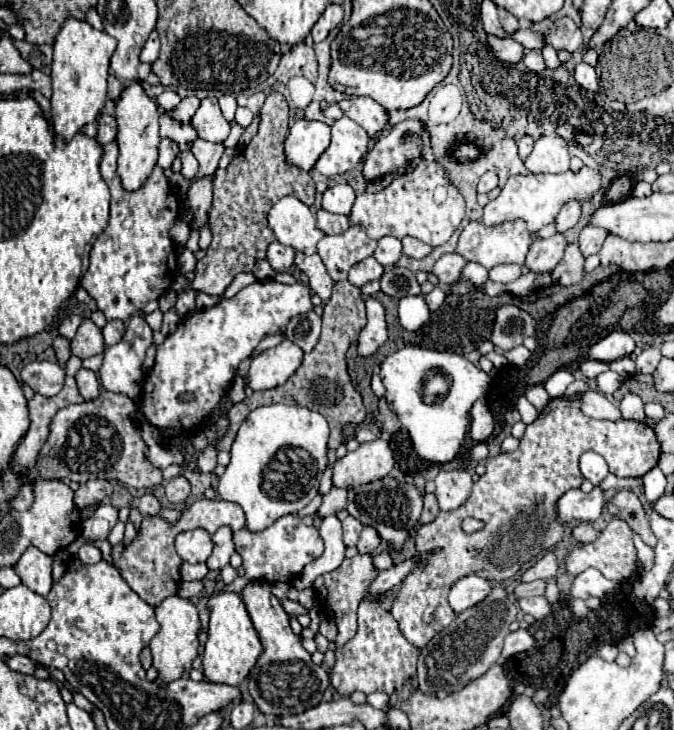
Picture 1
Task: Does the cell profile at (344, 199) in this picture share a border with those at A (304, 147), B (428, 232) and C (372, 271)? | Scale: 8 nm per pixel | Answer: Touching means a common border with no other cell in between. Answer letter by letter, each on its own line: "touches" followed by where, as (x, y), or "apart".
A: apart
B: touches (352, 206)
C: apart

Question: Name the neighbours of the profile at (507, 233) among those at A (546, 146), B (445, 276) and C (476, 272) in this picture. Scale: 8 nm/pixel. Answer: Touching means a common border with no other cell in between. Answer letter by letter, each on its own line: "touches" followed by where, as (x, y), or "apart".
A: apart
B: touches (461, 256)
C: touches (480, 263)

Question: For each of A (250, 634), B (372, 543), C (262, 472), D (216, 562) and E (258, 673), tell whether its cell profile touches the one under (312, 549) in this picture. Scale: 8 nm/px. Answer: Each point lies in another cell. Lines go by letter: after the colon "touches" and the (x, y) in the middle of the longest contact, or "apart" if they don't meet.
A: touches (230, 592)
B: apart
C: touches (270, 524)
D: touches (233, 541)
E: touches (255, 581)

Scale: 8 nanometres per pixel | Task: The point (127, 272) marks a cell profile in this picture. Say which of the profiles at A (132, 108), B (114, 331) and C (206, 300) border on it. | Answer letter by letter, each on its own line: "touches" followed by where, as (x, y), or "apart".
A: touches (120, 178)
B: touches (117, 318)
C: apart

